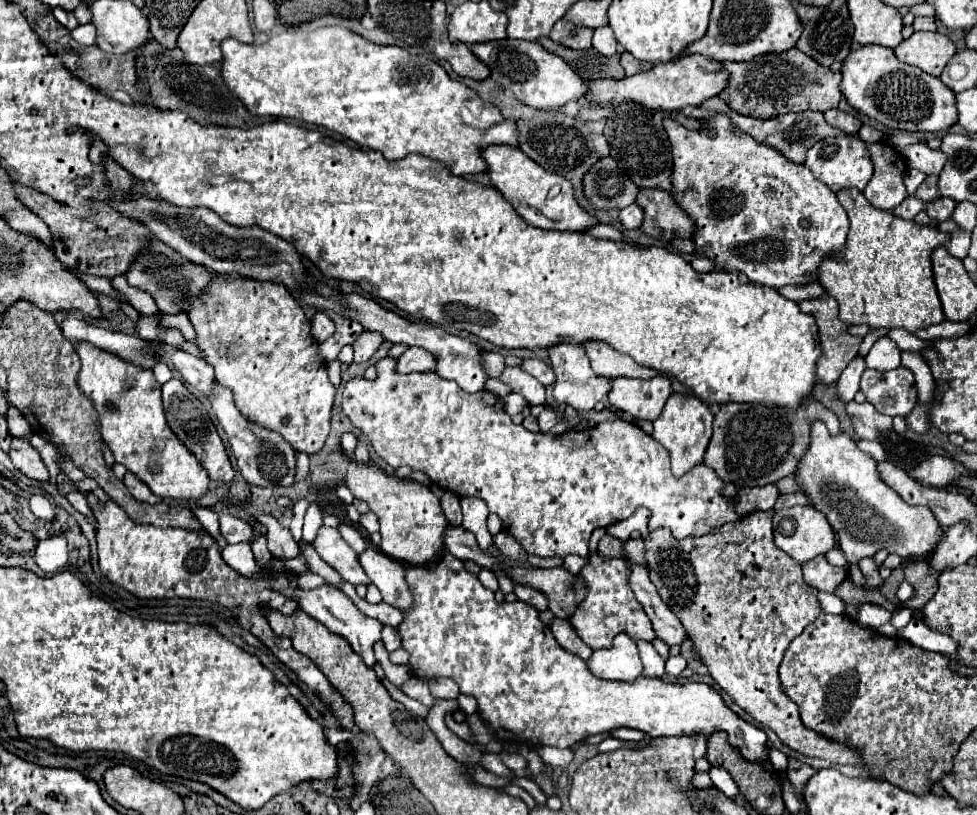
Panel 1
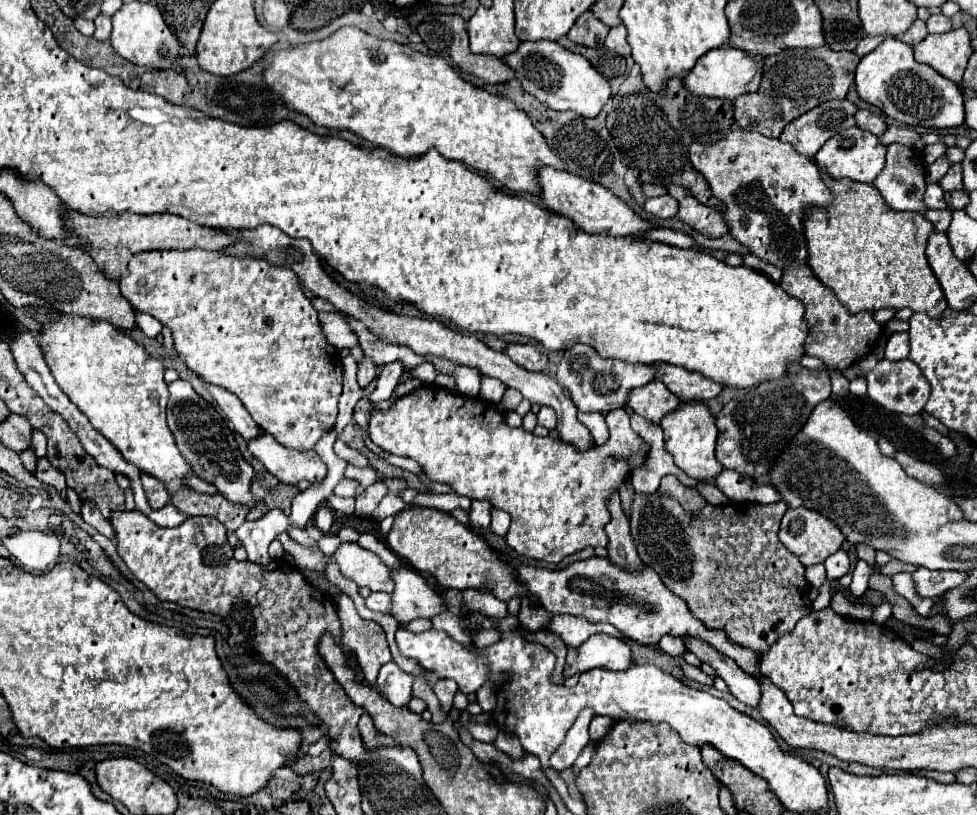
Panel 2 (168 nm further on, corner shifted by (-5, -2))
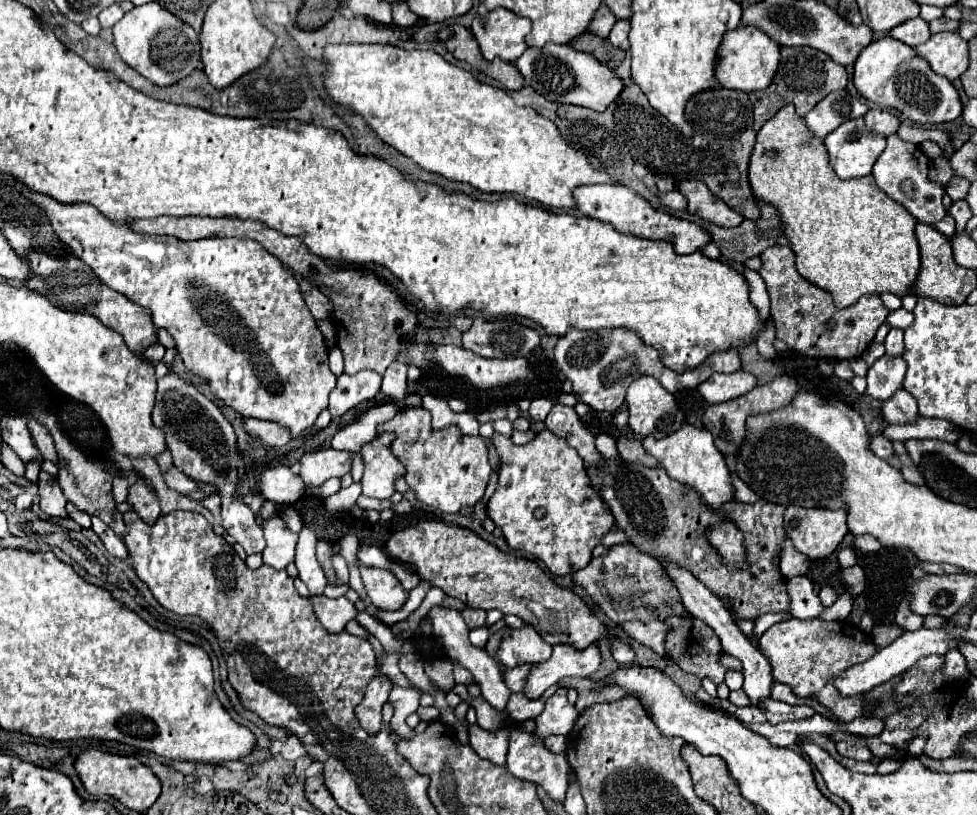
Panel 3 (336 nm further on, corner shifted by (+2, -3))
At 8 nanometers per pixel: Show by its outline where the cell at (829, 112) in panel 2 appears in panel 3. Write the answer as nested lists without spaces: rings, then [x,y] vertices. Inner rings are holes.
[[[848,90],[830,92],[824,100],[820,100],[806,116],[808,128],[814,132],[814,136],[822,138],[834,132],[842,122],[860,118],[870,108],[860,100],[848,94]]]

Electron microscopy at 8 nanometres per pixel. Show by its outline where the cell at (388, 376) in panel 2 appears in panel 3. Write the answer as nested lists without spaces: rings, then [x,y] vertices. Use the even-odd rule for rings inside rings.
[[[362,370],[356,376],[342,374],[334,392],[330,394],[330,412],[332,418],[346,414],[350,408],[358,408],[364,400],[374,398],[380,392],[382,376],[370,370]]]

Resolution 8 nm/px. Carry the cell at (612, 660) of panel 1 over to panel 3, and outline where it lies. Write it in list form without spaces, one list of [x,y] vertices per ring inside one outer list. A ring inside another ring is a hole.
[[[596,644],[586,650],[572,650],[572,646],[554,646],[552,656],[544,662],[530,664],[522,694],[530,700],[540,698],[552,684],[568,676],[590,676],[600,666],[600,650]]]

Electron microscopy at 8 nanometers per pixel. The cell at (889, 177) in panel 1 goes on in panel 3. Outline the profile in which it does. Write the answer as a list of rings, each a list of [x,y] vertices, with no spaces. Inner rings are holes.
[[[894,134],[894,136],[888,136],[888,146],[876,160],[872,176],[874,176],[876,184],[890,198],[900,202],[918,222],[936,224],[946,216],[946,210],[942,206],[942,198],[944,198],[946,190],[944,190],[944,184],[932,182],[928,178],[928,170],[930,170],[930,160],[920,150],[920,146],[916,146],[912,142],[904,142],[898,134]]]

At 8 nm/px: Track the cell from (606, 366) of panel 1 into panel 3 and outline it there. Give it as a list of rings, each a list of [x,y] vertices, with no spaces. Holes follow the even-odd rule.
[[[738,370],[734,374],[714,374],[710,376],[704,384],[698,386],[698,392],[710,402],[710,404],[720,404],[734,400],[752,388],[758,386],[758,378],[752,372]]]

